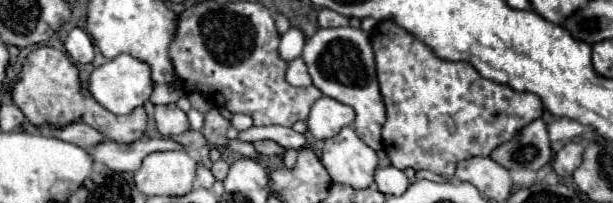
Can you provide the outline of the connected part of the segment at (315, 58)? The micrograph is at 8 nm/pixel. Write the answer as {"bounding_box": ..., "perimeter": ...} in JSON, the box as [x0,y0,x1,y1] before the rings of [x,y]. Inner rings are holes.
{"bounding_box":[302,28,386,150],"perimeter":[[[318,28],[318,32],[306,40],[302,60],[312,76],[312,84],[320,88],[324,96],[330,96],[356,110],[354,130],[362,142],[374,150],[382,150],[382,126],[386,120],[386,108],[376,78],[376,60],[372,52],[370,32],[362,28]]]}

